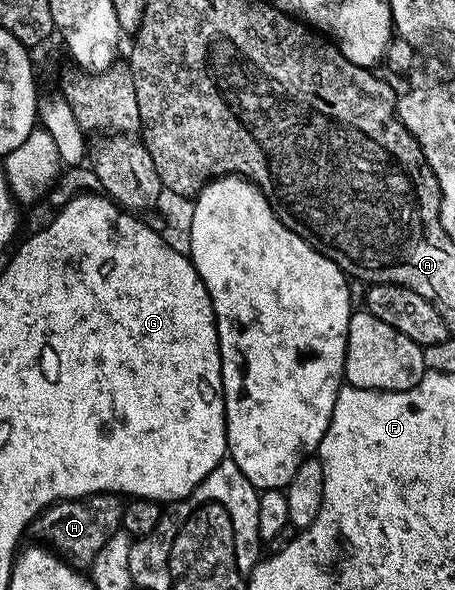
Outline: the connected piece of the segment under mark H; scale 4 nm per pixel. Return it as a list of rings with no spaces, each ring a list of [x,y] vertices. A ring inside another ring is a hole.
[[[89,495],[86,499],[64,499],[60,503],[47,507],[41,516],[42,535],[59,559],[75,569],[89,569],[92,561],[96,561],[96,553],[100,553],[100,549],[104,549],[104,545],[108,545],[115,531],[119,530],[122,505],[123,500],[117,495]]]

